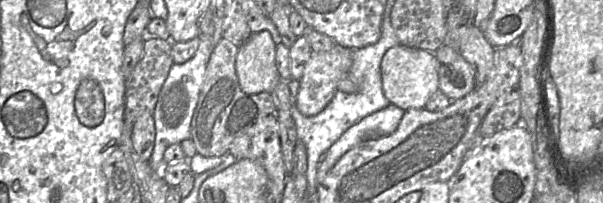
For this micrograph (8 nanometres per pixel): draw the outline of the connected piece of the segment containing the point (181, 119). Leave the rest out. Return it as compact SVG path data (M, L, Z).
M201 39L191 59L182 64L173 63L169 70L153 111L156 136L149 164L157 172L161 172L165 165L163 159L165 150L171 144L179 144L191 138L191 120L204 83L207 63L214 47L209 40Z

